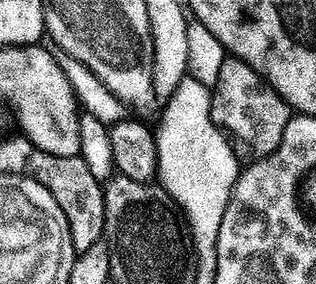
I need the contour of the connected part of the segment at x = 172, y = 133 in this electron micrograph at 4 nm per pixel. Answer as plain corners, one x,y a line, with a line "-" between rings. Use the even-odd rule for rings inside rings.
195,76
185,77
176,89
156,132
161,185
184,208
192,210
202,202
225,208
241,175
239,155
229,137
213,122
211,89

